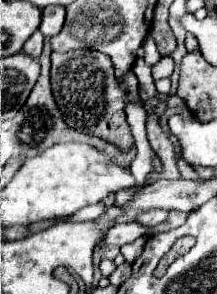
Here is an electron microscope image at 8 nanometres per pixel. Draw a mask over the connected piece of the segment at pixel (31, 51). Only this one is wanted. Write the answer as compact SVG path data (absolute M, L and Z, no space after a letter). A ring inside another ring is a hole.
M35 31L35 33L27 39L27 43L25 43L25 47L23 47L23 53L29 55L29 57L33 57L33 59L39 59L41 49L43 49L43 35L41 35L41 31Z

